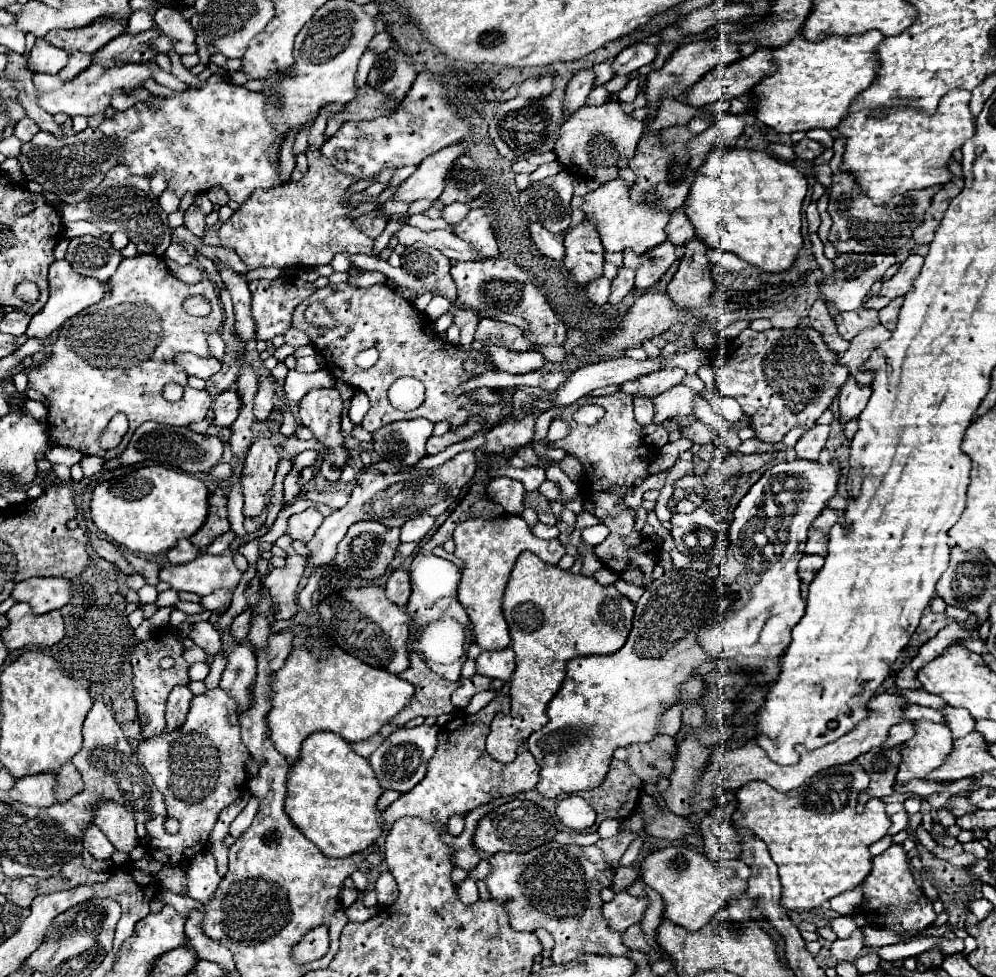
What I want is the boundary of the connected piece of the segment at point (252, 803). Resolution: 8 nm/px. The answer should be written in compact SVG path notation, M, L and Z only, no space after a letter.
M252 797L252 799L248 801L248 805L244 807L244 811L232 821L232 825L230 825L230 835L240 837L240 835L252 825L252 819L254 819L254 815L256 815L258 805L260 805L260 801L258 801L256 797Z

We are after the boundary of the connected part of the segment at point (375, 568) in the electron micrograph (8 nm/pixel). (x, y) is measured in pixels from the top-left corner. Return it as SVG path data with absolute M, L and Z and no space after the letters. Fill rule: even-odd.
M362 521L362 523L354 523L346 537L340 541L338 545L338 553L334 557L334 563L342 569L346 569L348 573L352 575L358 575L358 577L364 577L364 579L374 579L374 577L380 577L388 563L392 561L394 557L394 551L396 551L396 545L400 543L400 529L398 527L386 527L382 523L376 523L376 521Z

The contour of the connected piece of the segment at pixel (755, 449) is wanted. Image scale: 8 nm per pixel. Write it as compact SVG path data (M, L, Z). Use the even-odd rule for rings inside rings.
M748 439L748 441L742 441L742 445L737 448L736 451L740 451L745 455L750 455L754 453L766 453L768 451L768 443L762 443L762 441L758 441L758 439ZM762 447L766 447L766 449L762 449Z

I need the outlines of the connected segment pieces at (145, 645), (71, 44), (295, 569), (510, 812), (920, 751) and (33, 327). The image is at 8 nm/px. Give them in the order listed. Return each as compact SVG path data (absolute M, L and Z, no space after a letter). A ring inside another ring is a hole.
M156 631L152 636L152 641L140 641L136 645L134 653L130 655L132 673L134 675L132 679L133 695L134 699L136 699L136 705L138 705L138 717L140 717L144 739L164 731L164 727L166 727L164 703L166 703L166 697L172 691L172 687L190 683L190 679L188 679L188 663L182 657L183 651L184 647L182 647L182 643L176 637L172 637L170 633L161 635L160 632ZM162 657L176 657L176 665L172 669L162 669L160 667L160 659Z
M100 17L98 21L90 23L88 27L50 31L46 35L46 41L50 41L56 47L66 49L68 53L72 53L72 51L96 53L98 47L102 47L110 39L118 37L122 31L124 31L124 21L122 19Z
M284 533L276 541L276 545L286 551L286 565L280 569L272 569L264 577L262 585L266 585L268 593L272 595L274 619L292 619L298 613L296 593L298 593L298 583L304 575L306 559L292 549L292 539L288 533Z
M512 799L504 805L500 805L496 811L482 817L482 821L478 823L478 829L474 833L474 845L488 855L494 855L494 853L500 853L500 851L526 853L526 851L532 851L540 845L554 841L556 833L558 833L556 823L554 823L554 819L550 817L548 811L544 811L542 807L538 807L532 801Z
M916 721L916 735L910 741L906 741L902 749L902 763L896 781L908 783L912 779L924 779L932 769L946 763L946 755L950 755L950 747L952 747L952 735L946 725L932 723L932 721Z
M64 259L54 261L50 265L48 285L50 285L50 299L44 305L44 309L38 311L32 317L32 321L28 325L28 331L26 331L28 337L46 337L46 335L50 335L52 331L60 329L66 319L70 319L70 317L78 315L80 311L84 311L86 307L102 301L102 295L104 295L104 283L100 283L98 279L90 279L90 277L84 277L84 275L79 275L76 271L72 271L70 263L66 263Z

